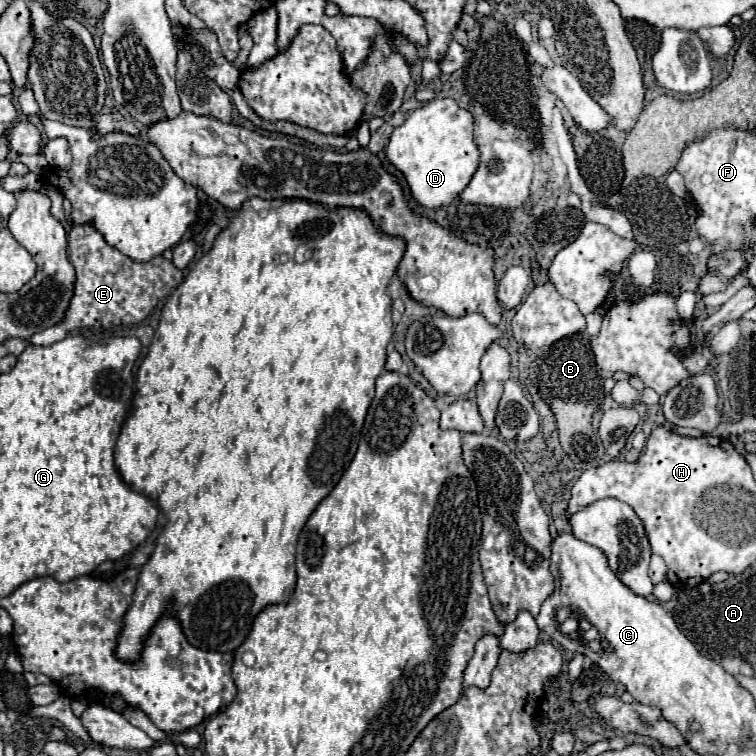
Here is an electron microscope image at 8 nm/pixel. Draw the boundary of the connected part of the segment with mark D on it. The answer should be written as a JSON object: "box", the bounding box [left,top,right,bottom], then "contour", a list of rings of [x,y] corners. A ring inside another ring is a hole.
{"box":[386,98,480,208],"contour":[[[434,98],[414,110],[402,126],[398,126],[386,146],[386,160],[404,174],[412,198],[422,208],[448,206],[468,186],[474,176],[480,152],[474,144],[474,118],[452,98]]]}

